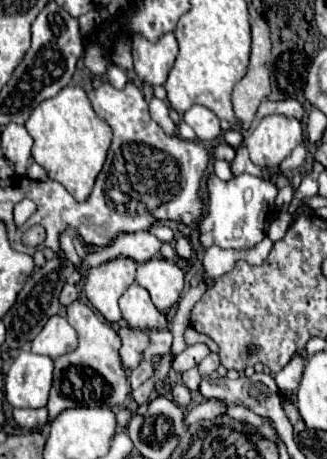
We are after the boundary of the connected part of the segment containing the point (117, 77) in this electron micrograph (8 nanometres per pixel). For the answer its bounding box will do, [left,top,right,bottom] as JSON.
[106,63,126,89]

